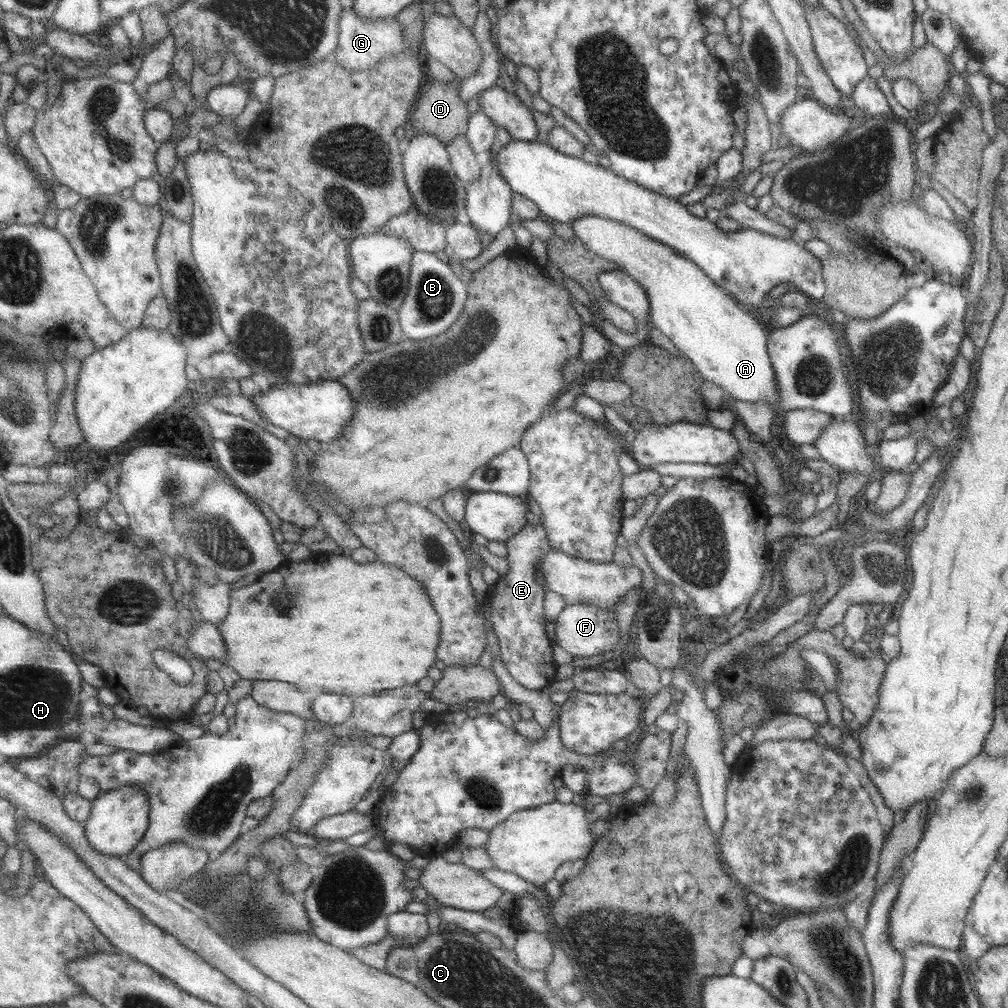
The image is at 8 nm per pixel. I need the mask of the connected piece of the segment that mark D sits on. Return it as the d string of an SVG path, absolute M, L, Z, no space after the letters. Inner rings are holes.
M455 80L459 83L446 83L435 81L427 91L419 98L416 109L411 118L413 130L416 135L432 134L448 145L453 142L457 136L463 136L468 131L470 116L468 103L460 97L460 88L463 80Z

